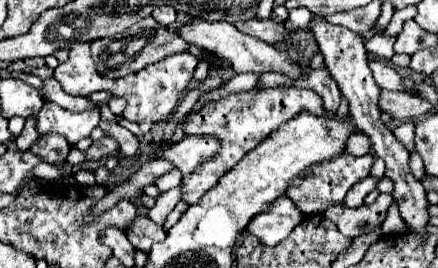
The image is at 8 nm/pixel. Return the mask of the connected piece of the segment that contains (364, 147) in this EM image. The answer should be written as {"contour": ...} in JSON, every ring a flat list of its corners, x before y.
{"contour":[[360,131,346,145,346,153,350,153,350,155,366,155,366,153,370,153,370,149,372,149,370,137,366,137]]}

